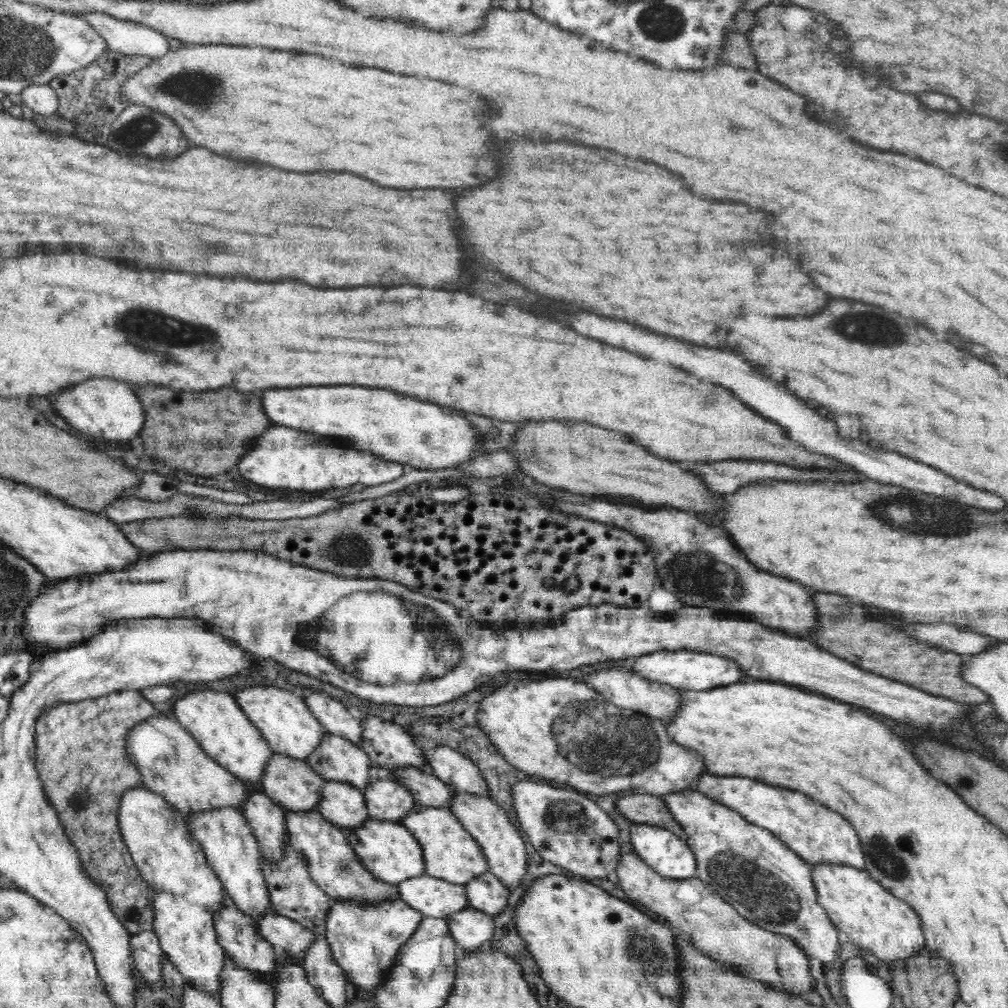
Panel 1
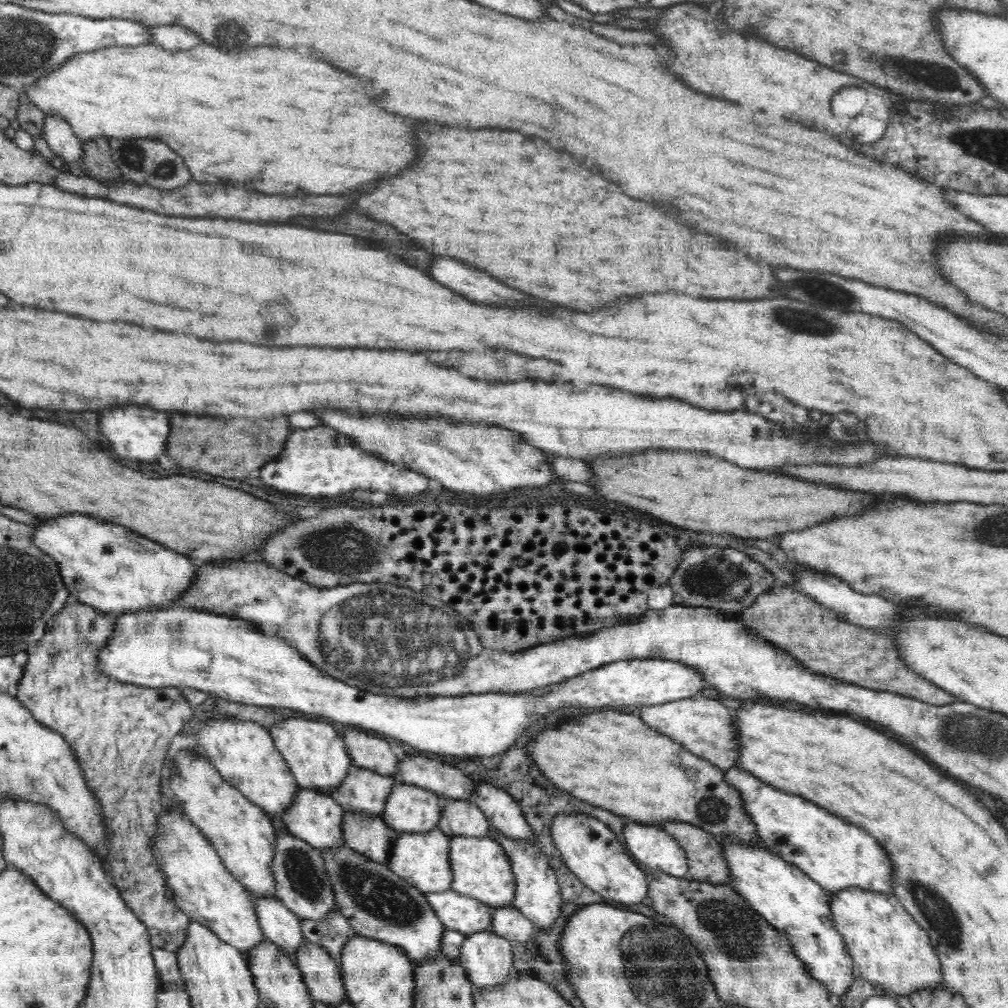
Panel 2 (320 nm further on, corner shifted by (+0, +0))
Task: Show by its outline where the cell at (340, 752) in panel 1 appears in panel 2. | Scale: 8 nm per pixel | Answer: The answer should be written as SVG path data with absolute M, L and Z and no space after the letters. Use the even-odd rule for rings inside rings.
M352 764L345 782L329 795L347 812L359 810L380 817L395 785L390 775L381 776Z

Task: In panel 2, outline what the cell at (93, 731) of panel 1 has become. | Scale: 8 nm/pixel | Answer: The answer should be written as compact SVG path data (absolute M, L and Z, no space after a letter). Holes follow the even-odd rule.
M75 603L73 605L67 604L64 608L58 611L46 625L46 632L44 636L34 644L33 648L28 652L28 660L23 665L24 670L22 678L19 678L17 682L17 694L16 698L22 702L24 706L34 715L34 718L40 722L40 724L58 731L60 735L66 738L66 743L70 744L70 748L74 750L82 770L84 770L84 777L89 787L89 790L99 799L100 811L102 811L102 817L104 817L105 830L107 831L108 845L110 845L110 854L106 856L106 865L110 869L109 879L116 886L121 894L121 898L125 901L125 904L132 910L132 912L146 925L149 935L151 936L151 945L153 948L162 948L170 952L177 953L180 950L180 946L184 944L186 940L186 934L188 926L192 920L180 911L176 904L173 902L171 894L167 888L166 875L164 875L164 869L160 859L154 856L154 847L152 847L152 841L155 840L157 834L156 820L160 814L164 813L166 809L162 806L162 768L166 767L166 754L168 754L168 747L172 744L172 738L176 734L183 732L184 726L188 720L192 718L193 707L184 698L184 695L180 692L178 687L138 687L136 685L129 685L126 683L118 682L116 679L110 679L110 677L104 675L98 667L98 654L100 650L108 644L110 636L114 634L114 628L116 628L116 614L107 614L88 606L84 603Z

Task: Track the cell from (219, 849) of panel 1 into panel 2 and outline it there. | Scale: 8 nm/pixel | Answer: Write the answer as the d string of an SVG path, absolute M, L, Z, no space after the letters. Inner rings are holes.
M252 894L249 896L256 904L256 915L264 938L279 946L296 965L298 948L306 941L300 928L300 918L277 898L252 897Z

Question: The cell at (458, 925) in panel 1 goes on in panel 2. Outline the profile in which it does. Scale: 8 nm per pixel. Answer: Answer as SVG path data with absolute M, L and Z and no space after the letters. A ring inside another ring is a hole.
M492 930L466 935L457 962L466 969L468 980L473 984L475 990L484 990L492 986L496 988L517 976L514 975L517 971L514 966L513 943Z

